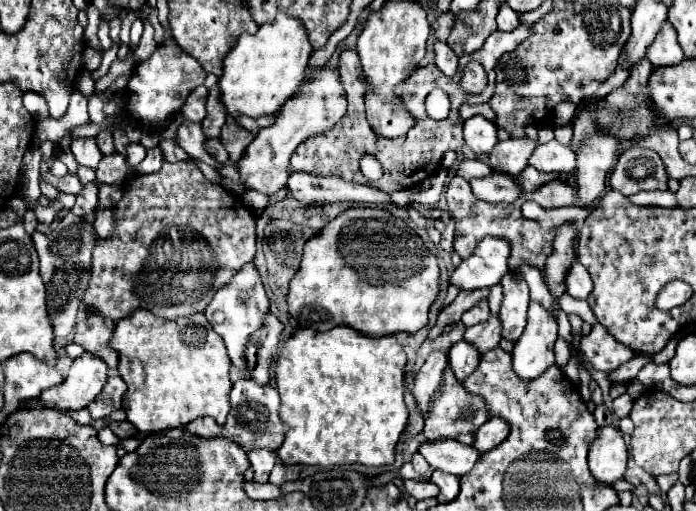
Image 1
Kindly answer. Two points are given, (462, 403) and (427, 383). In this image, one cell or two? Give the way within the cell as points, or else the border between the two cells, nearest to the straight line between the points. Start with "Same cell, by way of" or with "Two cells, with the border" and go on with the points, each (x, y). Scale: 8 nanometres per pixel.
Two cells, with the border (425, 419), (429, 410), (430, 400), (433, 398), (434, 392), (436, 392), (438, 386), (440, 385), (442, 374), (445, 373), (445, 369), (447, 369)

